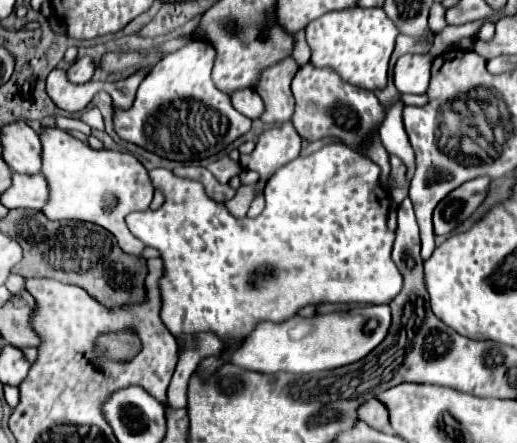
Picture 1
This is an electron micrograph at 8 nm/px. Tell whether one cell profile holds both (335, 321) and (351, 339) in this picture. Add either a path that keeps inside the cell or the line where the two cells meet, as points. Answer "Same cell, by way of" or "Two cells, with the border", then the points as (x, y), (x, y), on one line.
Same cell, by way of (340, 332)

